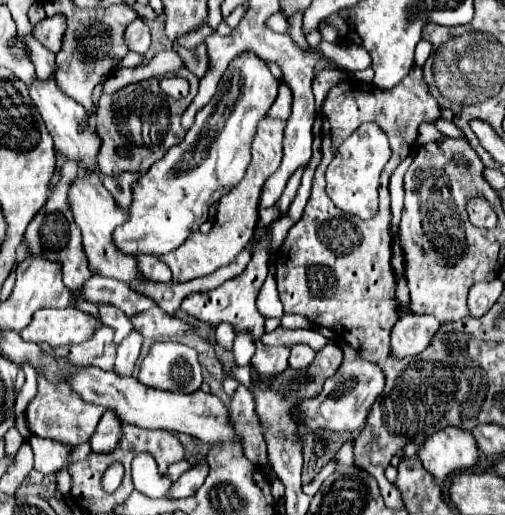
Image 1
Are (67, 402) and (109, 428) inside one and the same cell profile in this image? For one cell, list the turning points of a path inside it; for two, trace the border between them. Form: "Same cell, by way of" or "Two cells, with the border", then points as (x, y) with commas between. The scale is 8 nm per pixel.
Two cells, with the border (89, 442), (89, 439), (92, 437), (93, 431), (96, 430), (97, 423), (100, 422), (100, 418), (102, 418), (102, 416), (105, 414), (105, 411)

